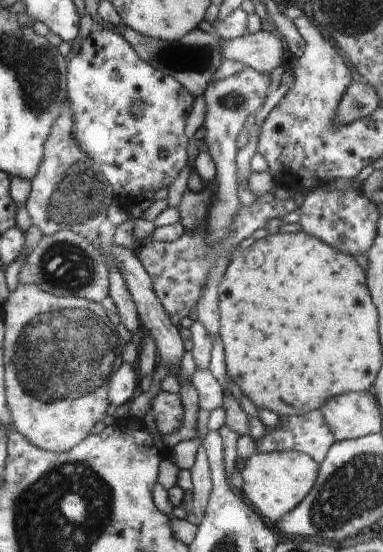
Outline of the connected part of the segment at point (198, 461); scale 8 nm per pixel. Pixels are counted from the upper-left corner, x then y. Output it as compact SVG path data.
M200 445L196 454L194 466L191 468L191 479L193 484L193 512L198 520L205 515L207 502L211 493L212 483L209 462L204 447Z

